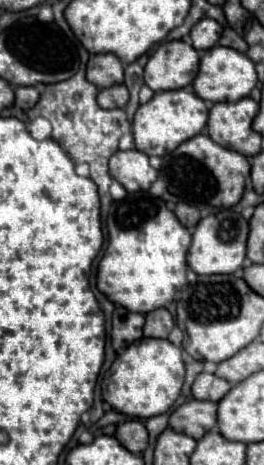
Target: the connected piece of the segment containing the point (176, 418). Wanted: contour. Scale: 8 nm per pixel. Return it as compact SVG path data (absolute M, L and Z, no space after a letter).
M191 400L181 404L169 418L169 426L175 432L187 434L195 440L203 438L217 422L217 404Z

